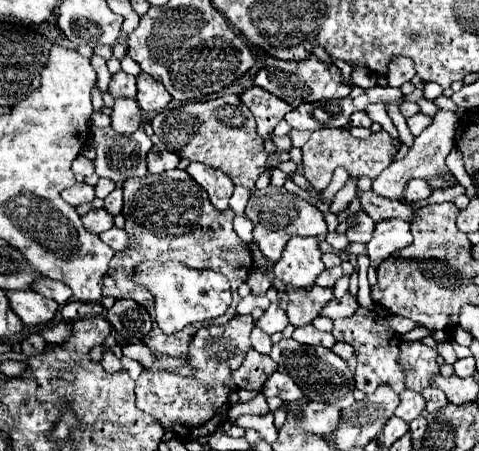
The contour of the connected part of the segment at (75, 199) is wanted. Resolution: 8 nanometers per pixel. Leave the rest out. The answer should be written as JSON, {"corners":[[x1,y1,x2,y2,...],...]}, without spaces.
{"corners":[[86,182,74,184,74,186,66,188,66,190,62,190,62,198,70,206,80,206,80,204,86,204,86,202,92,202,94,200,94,188,88,186]]}

